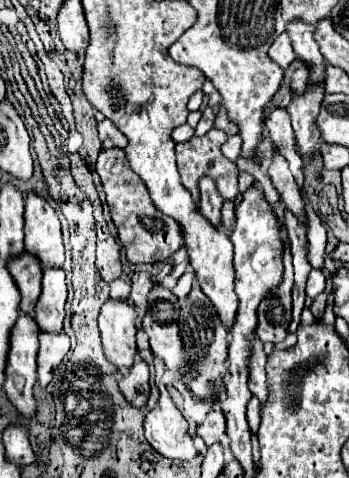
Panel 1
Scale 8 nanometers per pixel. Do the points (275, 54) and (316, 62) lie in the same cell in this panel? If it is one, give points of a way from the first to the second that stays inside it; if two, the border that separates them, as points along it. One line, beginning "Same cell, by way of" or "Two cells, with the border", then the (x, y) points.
Two cells, with the border (286, 31), (288, 33), (288, 36), (290, 37), (291, 45), (294, 47), (294, 52), (296, 53), (297, 57)

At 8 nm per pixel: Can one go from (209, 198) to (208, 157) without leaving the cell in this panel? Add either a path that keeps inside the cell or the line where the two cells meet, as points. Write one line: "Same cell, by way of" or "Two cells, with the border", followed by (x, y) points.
Two cells, with the border (199, 207), (199, 179), (203, 177), (210, 177), (214, 181), (214, 184), (217, 185), (218, 194), (221, 194), (223, 201)

